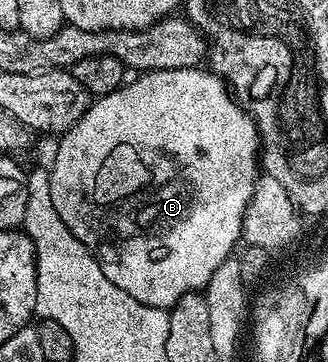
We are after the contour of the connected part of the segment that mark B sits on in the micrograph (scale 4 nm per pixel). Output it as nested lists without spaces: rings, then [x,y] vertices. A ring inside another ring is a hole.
[[[208,68],[150,69],[134,77],[137,77],[134,81],[133,78],[126,80],[115,91],[96,98],[90,104],[89,110],[58,140],[60,143],[49,169],[52,203],[64,224],[67,221],[105,221],[105,233],[113,229],[113,237],[121,237],[121,257],[117,257],[117,265],[105,265],[102,269],[103,275],[107,275],[107,279],[111,279],[115,287],[127,291],[131,299],[139,299],[139,303],[168,311],[183,295],[204,290],[211,275],[219,271],[219,263],[234,256],[242,240],[243,215],[247,211],[247,203],[251,199],[253,188],[257,186],[259,176],[257,124],[238,105],[229,86]]]

